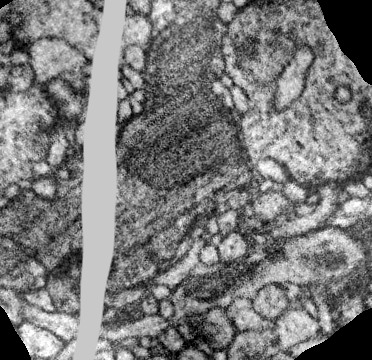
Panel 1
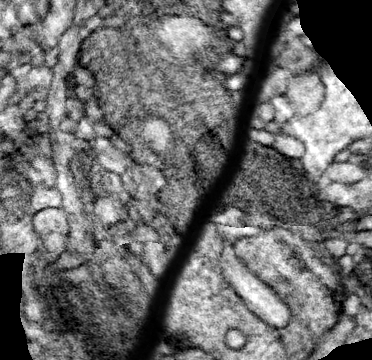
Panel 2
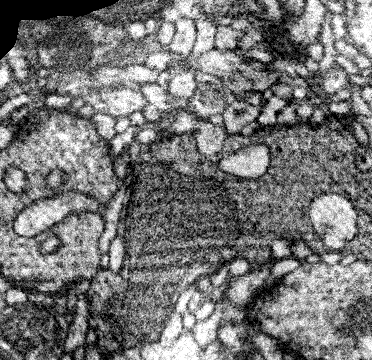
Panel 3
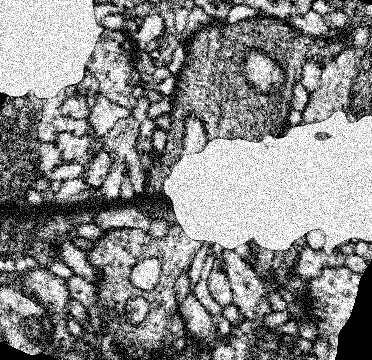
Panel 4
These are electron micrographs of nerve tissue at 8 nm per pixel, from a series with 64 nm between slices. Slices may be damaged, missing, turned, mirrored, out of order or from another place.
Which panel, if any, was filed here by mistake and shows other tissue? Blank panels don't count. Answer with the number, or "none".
none

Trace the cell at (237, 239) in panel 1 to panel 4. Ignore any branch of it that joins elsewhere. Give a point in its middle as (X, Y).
(98, 167)

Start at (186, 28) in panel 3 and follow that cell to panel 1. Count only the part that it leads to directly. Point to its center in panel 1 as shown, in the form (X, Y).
(270, 301)

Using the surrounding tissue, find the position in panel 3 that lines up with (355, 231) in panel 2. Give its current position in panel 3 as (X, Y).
(87, 334)

